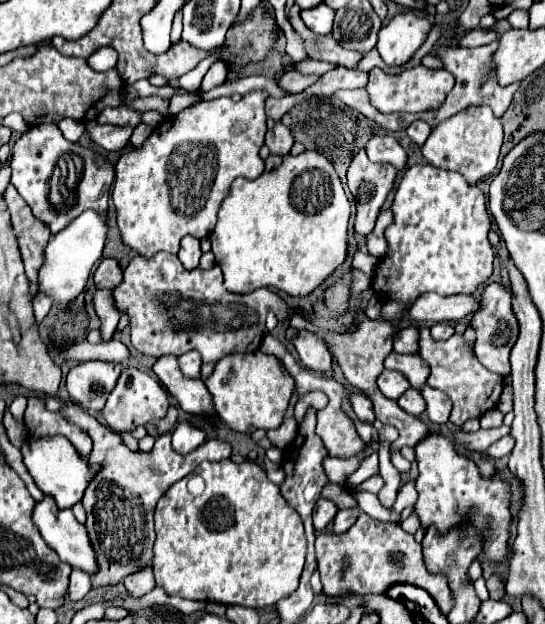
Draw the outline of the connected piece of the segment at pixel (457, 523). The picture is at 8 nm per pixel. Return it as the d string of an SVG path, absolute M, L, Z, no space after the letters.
M427 436L427 440L421 440L419 446L415 446L417 454L417 464L419 464L419 478L417 478L417 492L419 498L415 502L415 512L421 520L421 528L431 528L435 526L439 534L447 536L453 528L475 528L475 536L481 538L481 554L485 554L487 562L511 562L513 558L513 548L509 544L509 528L511 528L511 484L505 480L499 472L493 474L491 478L485 478L479 472L479 466L453 448L453 442L445 436Z

